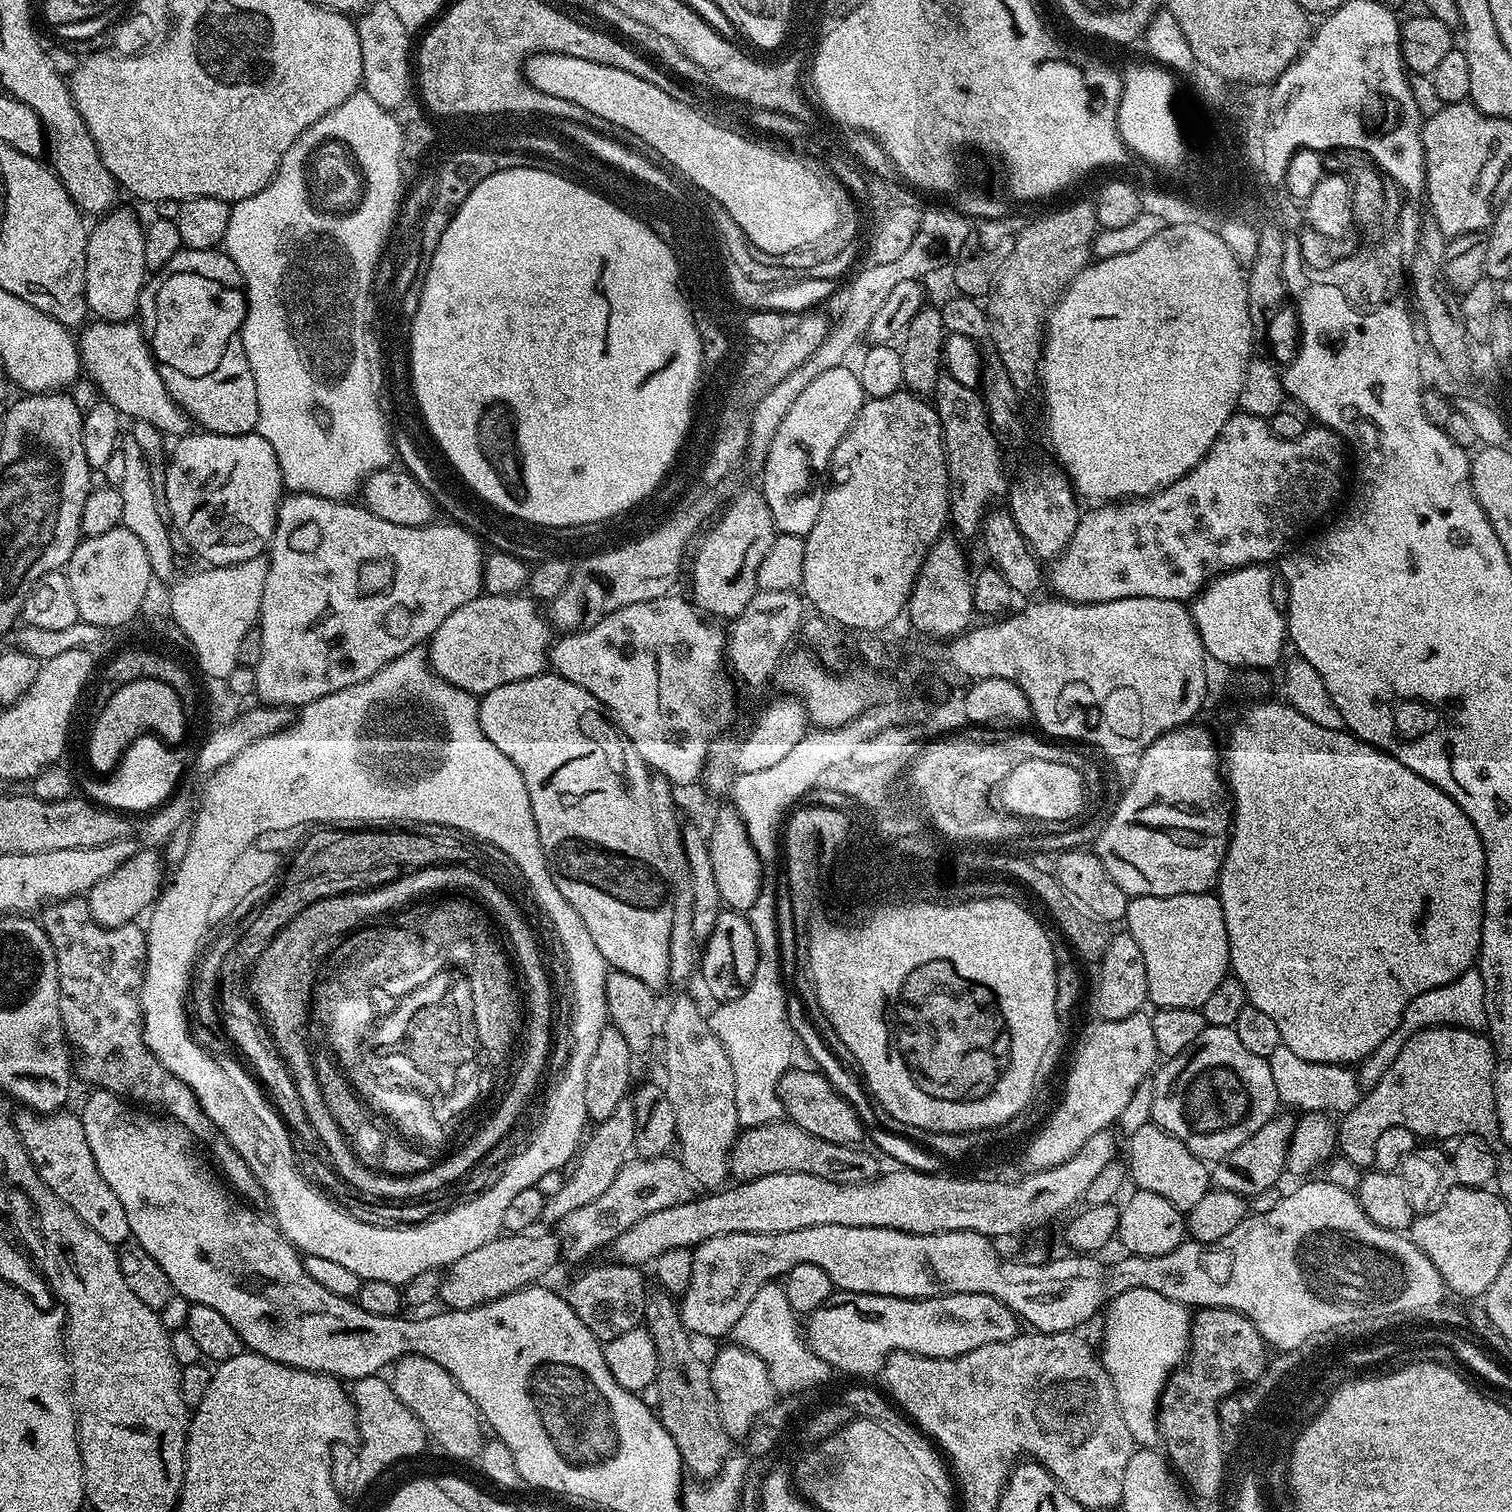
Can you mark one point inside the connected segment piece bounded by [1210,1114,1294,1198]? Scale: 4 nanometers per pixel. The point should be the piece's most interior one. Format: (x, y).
(1256, 1166)

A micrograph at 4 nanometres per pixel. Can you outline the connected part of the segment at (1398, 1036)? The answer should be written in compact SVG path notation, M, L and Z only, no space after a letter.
M1469 970L1463 972L1454 982L1446 982L1446 986L1438 986L1434 990L1426 990L1426 994L1418 994L1402 1010L1402 1018L1398 1026L1394 1026L1394 1034L1381 1043L1358 1065L1358 1079L1361 1089L1373 1088L1394 1066L1394 1058L1402 1050L1402 1046L1414 1034L1418 1034L1426 1028L1468 1028L1471 1032L1483 1033L1488 1027L1488 1015L1486 1014L1486 986L1482 982L1482 974L1479 970Z

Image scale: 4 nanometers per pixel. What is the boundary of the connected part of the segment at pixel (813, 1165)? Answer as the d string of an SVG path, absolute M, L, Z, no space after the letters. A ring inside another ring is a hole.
M791 1122L763 1124L757 1128L745 1128L737 1135L736 1145L732 1147L730 1172L740 1182L766 1174L801 1172L839 1184L865 1184L867 1180L876 1179L878 1169L875 1158L862 1149L850 1144L826 1142L826 1138L814 1138L814 1134Z

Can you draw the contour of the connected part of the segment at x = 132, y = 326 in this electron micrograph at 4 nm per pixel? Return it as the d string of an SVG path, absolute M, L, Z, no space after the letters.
M92 322L80 334L78 347L83 371L86 376L88 372L89 378L100 387L99 395L109 400L121 417L133 416L171 438L179 438L189 431L190 418L176 405L174 398L170 398L139 323Z

